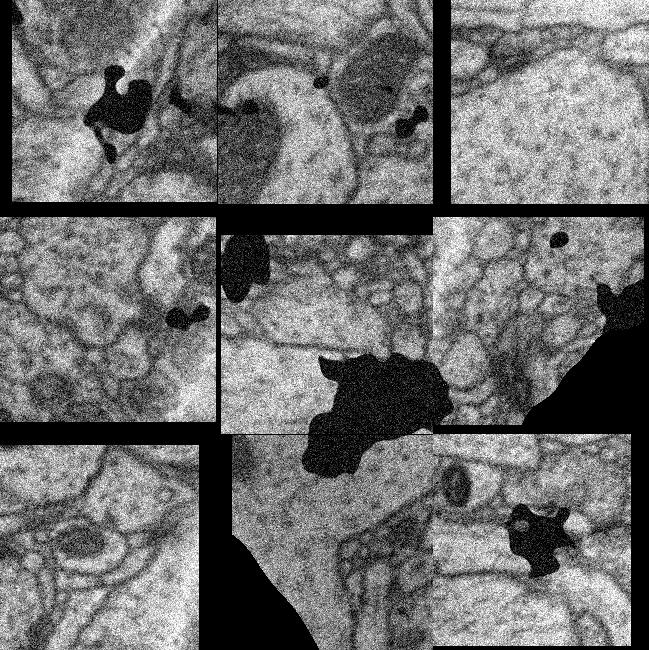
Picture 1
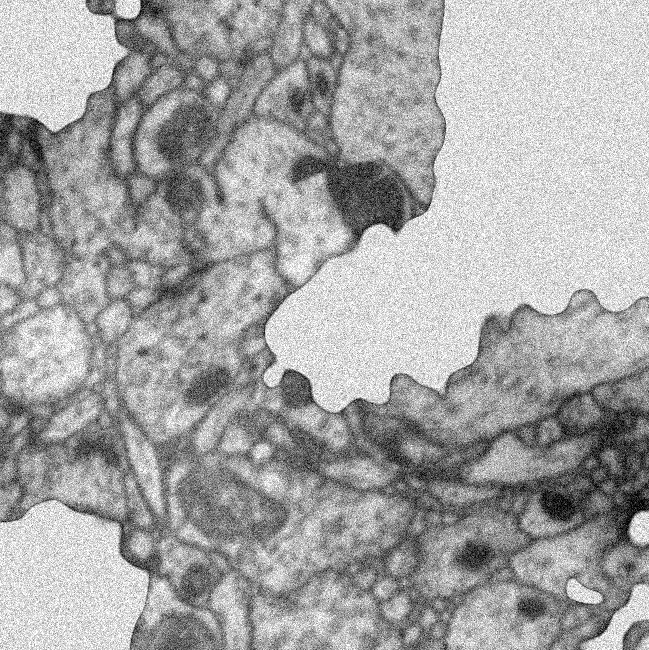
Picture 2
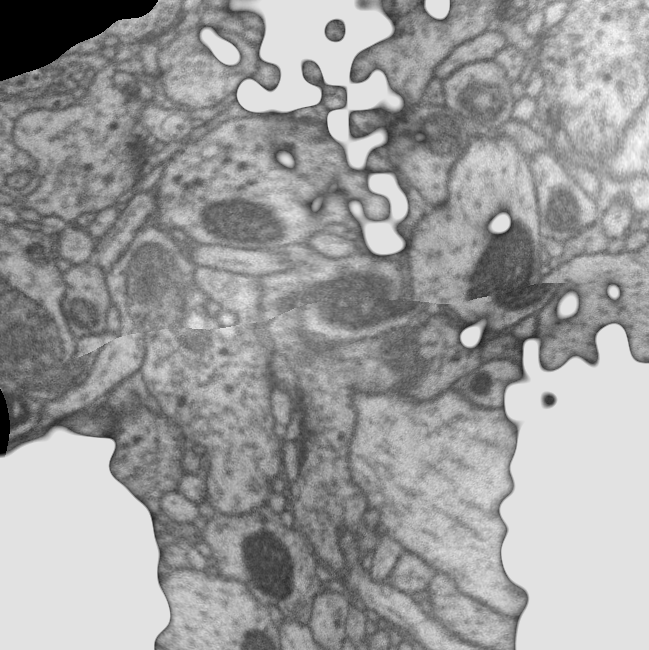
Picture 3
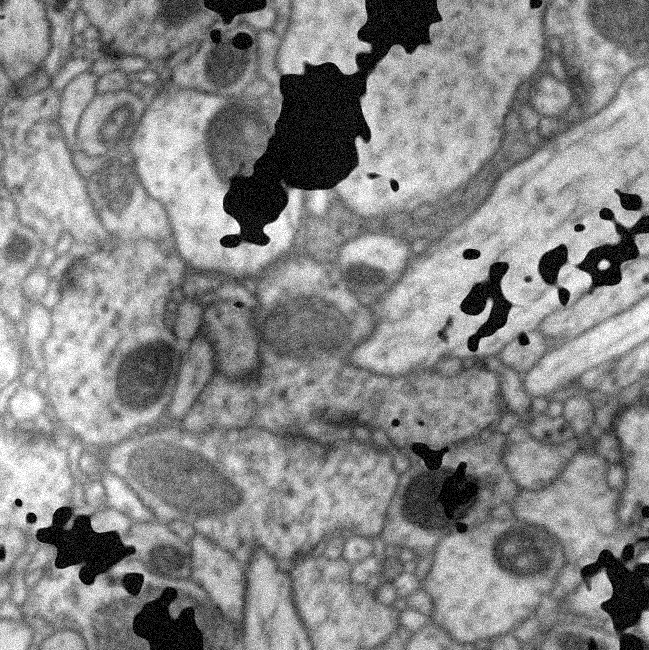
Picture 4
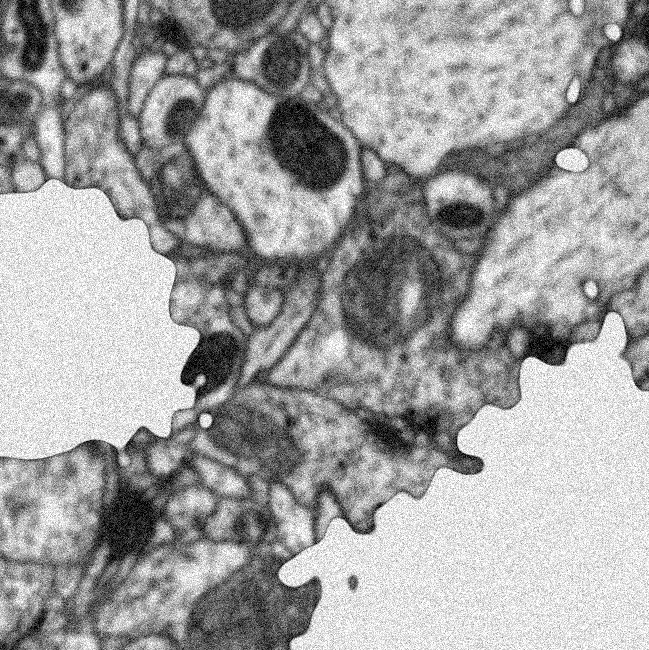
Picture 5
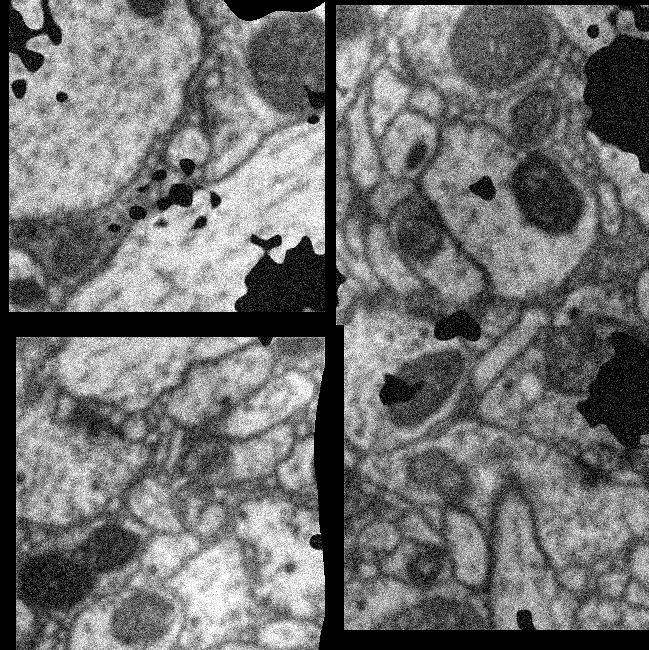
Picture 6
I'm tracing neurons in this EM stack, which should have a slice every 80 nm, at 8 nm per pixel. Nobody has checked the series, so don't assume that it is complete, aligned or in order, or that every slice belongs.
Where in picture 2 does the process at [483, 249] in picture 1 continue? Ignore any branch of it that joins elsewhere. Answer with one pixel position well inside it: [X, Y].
[113, 323]

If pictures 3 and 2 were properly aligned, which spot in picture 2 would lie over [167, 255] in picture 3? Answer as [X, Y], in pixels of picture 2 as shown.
[194, 464]

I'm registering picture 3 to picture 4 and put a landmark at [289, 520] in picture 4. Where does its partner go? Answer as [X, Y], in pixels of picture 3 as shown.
[198, 398]

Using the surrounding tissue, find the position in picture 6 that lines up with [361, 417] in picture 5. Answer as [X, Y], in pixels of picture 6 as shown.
[560, 449]

